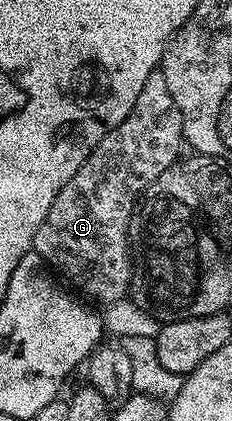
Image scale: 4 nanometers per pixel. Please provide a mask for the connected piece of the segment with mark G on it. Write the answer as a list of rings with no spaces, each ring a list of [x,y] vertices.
[[[158,69],[151,73],[151,77],[147,77],[147,81],[143,81],[143,89],[139,89],[139,97],[131,113],[127,113],[127,117],[120,125],[112,127],[97,142],[96,149],[87,156],[84,165],[75,173],[75,177],[71,177],[59,189],[43,225],[39,225],[35,233],[32,250],[42,255],[46,264],[58,276],[61,274],[70,283],[68,284],[70,288],[78,287],[86,300],[94,299],[89,301],[101,305],[124,300],[129,289],[131,274],[129,219],[133,215],[134,207],[144,195],[145,188],[150,187],[171,164],[178,162],[182,154],[181,147],[183,148],[181,114],[171,97],[171,91],[167,89],[163,73]]]

